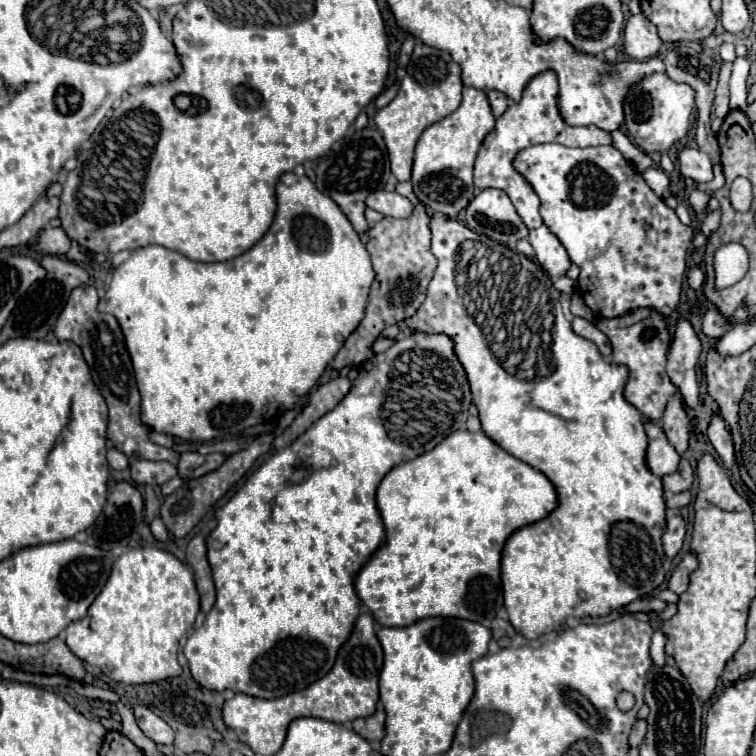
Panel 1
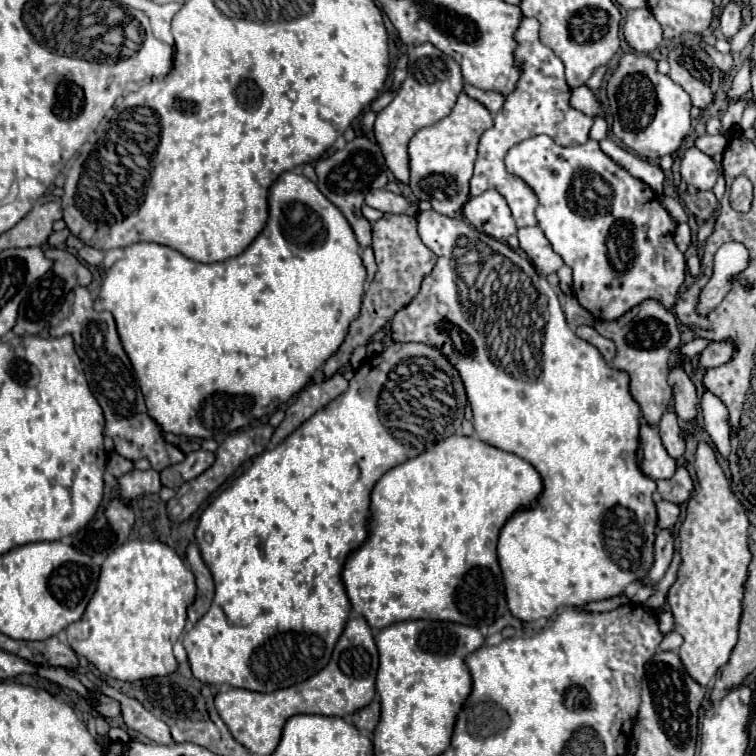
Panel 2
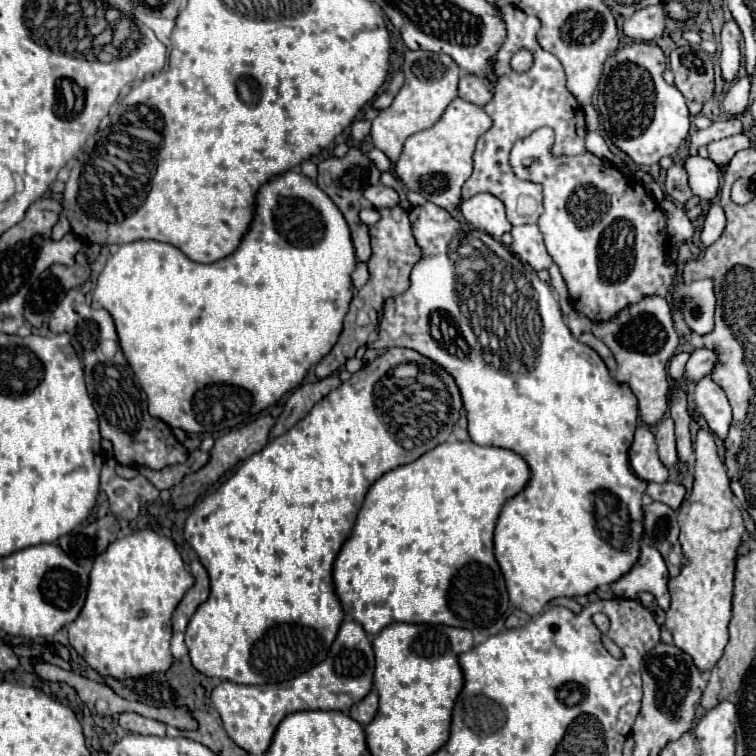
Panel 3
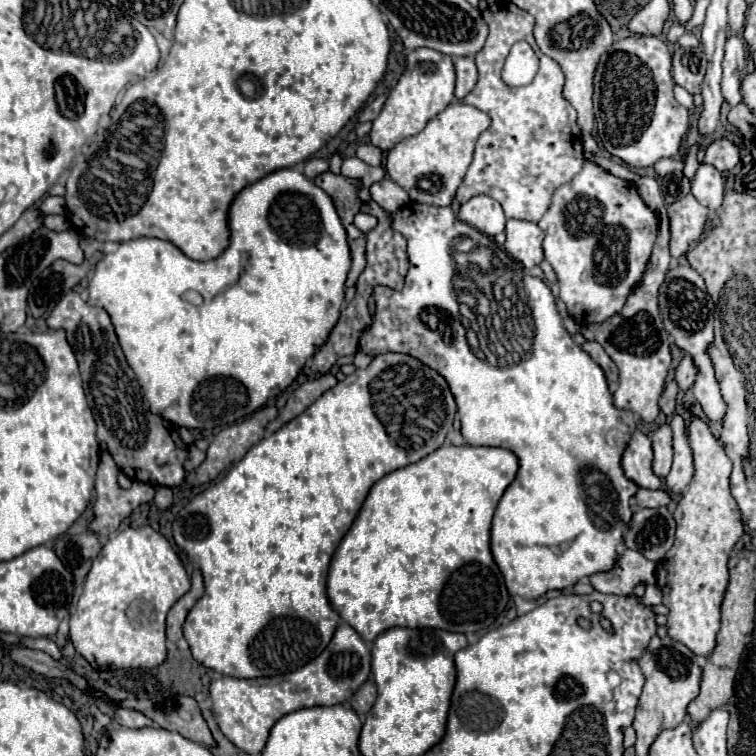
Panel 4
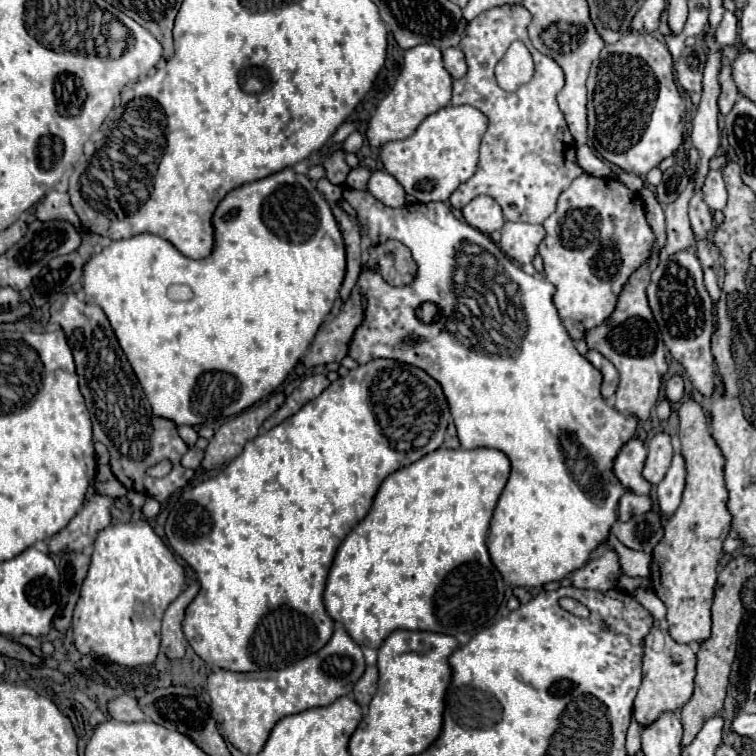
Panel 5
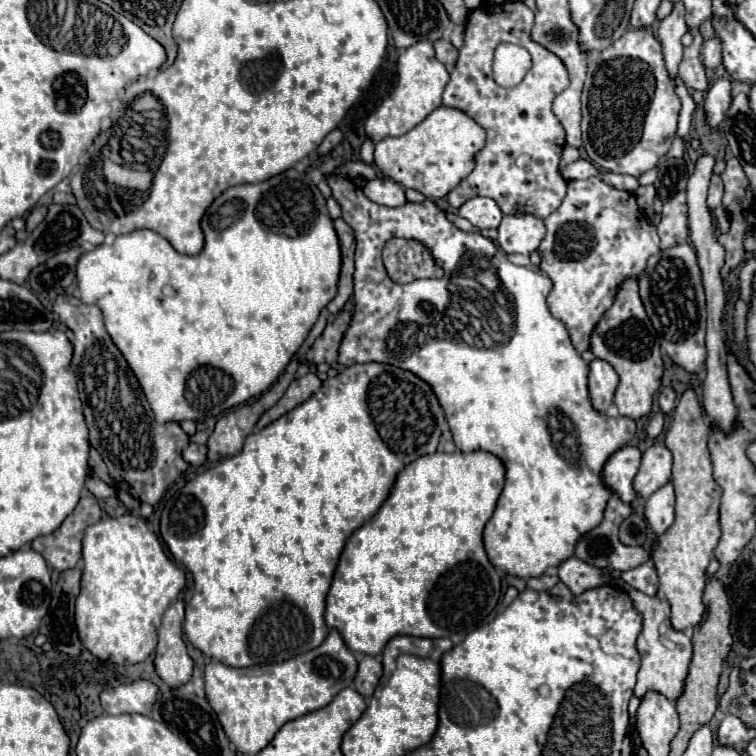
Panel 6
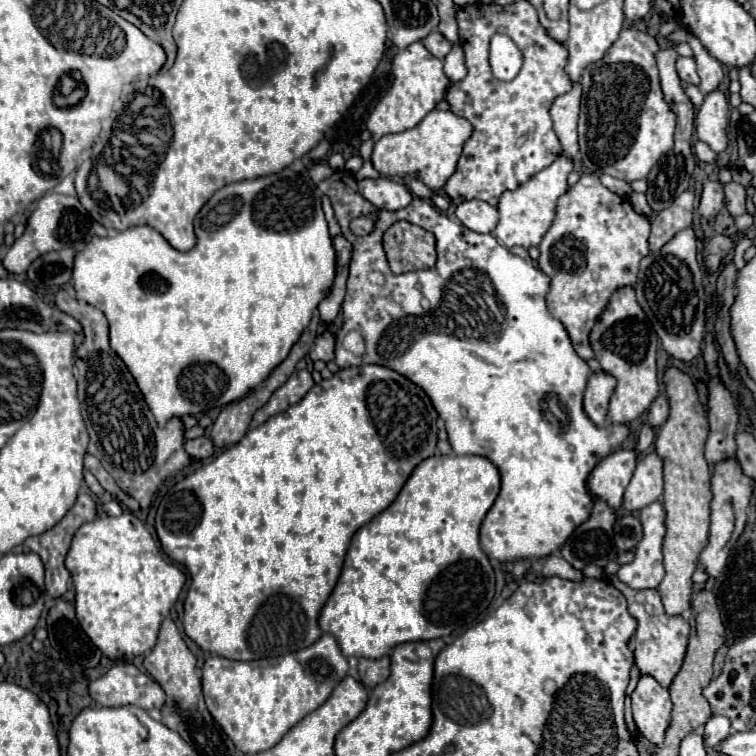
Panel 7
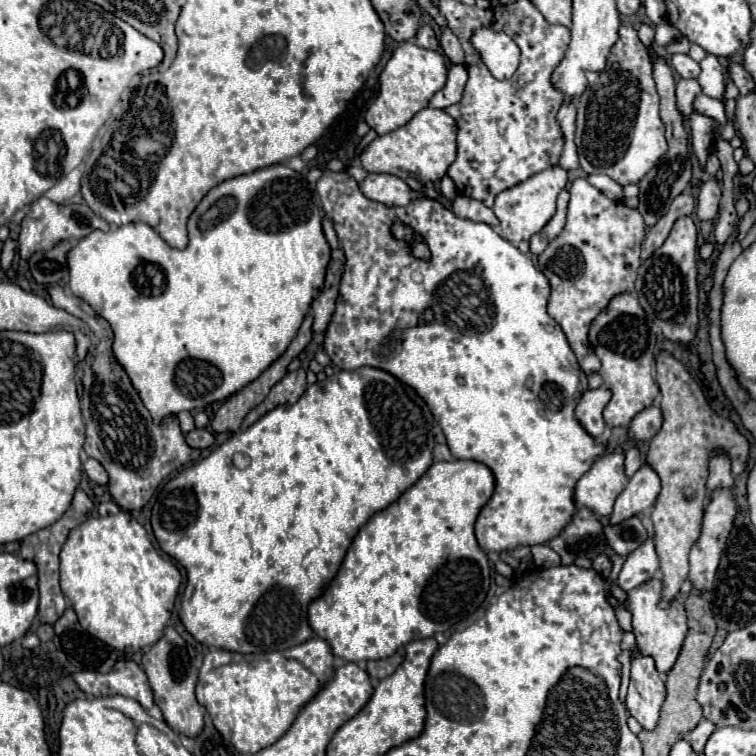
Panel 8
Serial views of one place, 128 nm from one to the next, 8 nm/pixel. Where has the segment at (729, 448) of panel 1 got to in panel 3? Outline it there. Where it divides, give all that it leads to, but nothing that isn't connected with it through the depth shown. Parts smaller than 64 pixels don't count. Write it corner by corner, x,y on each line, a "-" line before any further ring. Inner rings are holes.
704,376
696,384
694,402
696,410
706,418
710,430
724,440
732,422
732,408
724,390
710,376

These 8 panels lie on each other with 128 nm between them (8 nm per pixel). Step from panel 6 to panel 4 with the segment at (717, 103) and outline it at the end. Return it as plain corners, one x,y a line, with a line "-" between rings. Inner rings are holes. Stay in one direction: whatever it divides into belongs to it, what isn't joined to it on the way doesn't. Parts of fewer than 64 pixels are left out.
738,36
726,40
726,56
722,62
722,94
728,106
742,102
740,76
746,66
746,46

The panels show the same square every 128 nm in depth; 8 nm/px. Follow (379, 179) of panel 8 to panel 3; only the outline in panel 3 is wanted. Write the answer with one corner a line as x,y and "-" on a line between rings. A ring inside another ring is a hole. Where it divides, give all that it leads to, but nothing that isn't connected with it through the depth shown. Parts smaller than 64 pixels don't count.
376,184
376,186
370,186
366,188
364,196
370,200
370,204
374,208
390,208
390,206
396,206
398,204
398,194
396,190
384,186
384,184

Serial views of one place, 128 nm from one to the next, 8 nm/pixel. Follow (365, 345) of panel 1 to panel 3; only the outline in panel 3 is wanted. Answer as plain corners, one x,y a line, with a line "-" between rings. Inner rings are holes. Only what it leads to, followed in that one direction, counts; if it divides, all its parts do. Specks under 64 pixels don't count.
394,206
394,208
380,208
380,220
370,226
370,244
372,244
372,256
368,260
368,272
370,278
368,282
354,294
350,302
350,310
344,318
344,330
336,342
336,346
326,354
318,364
316,364
316,376
326,378
332,372
338,372
348,358
356,354
360,346
368,342
372,332
378,326
378,310
384,306
386,298
402,294
410,286
410,270
418,262
422,250
416,246
412,230
410,230
410,220
404,208

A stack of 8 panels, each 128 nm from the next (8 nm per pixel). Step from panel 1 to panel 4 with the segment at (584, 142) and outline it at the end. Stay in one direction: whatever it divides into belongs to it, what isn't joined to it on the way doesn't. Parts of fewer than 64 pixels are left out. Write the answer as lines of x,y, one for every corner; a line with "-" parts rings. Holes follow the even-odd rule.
510,2
488,6
482,12
482,18
488,26
488,38
484,48
474,56
478,82
460,102
486,112
492,118
492,124
478,138
474,160
456,192
456,200
464,204
478,194
486,194
502,204
506,218
538,222
550,208
554,190
570,182
582,170
584,150
580,128
576,124
576,112
562,98
564,74
560,66
550,56
542,54
534,42
534,18
-
518,40
526,40
534,48
540,58
540,70
532,84
510,88
502,82
500,70
508,50

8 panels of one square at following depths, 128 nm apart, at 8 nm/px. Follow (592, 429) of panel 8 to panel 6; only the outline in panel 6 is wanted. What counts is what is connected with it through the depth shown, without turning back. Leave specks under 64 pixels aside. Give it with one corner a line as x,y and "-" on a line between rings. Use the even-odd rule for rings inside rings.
592,360
590,362
590,378
588,378
588,390
594,410
604,414
608,406
612,404
614,392
618,386
618,374
614,368
604,360

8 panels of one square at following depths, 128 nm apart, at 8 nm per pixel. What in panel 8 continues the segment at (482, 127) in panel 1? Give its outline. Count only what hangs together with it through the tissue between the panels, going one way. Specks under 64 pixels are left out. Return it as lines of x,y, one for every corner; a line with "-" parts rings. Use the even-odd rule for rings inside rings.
422,108
410,122
394,132
376,136
358,156
366,172
386,172
400,178
410,174
422,182
438,182
456,156
456,122
444,110

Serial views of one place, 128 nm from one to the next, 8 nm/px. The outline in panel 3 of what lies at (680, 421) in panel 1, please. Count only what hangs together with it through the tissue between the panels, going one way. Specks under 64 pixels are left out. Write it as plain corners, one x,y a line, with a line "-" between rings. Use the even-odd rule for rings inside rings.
664,418
656,428
656,442
658,442
658,454
666,468
672,468
678,462
676,454
676,440
674,440
674,422
672,418

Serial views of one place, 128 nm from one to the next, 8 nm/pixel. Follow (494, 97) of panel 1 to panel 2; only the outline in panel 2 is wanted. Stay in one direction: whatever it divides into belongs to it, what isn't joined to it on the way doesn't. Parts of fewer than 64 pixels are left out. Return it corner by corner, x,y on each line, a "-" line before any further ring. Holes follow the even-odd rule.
470,84
464,86
464,92
466,92
470,98
474,98
476,102
480,102
482,106
486,106
490,114
496,114
496,112
502,108
504,100
506,100
500,92
484,92
484,90
474,88
474,86
470,86

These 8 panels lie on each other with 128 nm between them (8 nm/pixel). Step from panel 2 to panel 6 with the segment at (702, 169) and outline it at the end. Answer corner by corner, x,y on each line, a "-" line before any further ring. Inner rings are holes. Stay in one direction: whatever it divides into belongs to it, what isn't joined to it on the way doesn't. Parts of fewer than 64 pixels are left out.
712,176
712,182
710,182
710,190
708,190
708,208
714,210
722,204
722,194
724,194
724,186
722,186
722,180
720,176

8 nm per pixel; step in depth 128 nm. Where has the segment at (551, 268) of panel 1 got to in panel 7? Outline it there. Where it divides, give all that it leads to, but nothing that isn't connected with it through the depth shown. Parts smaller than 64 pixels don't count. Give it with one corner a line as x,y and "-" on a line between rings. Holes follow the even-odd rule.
558,156
554,160
554,164
550,164
542,172
534,174
526,184
518,186
516,190
508,190
500,196
498,206
496,206
498,214
500,214
500,222
494,230
494,234
506,248
512,248
512,246
530,248
530,246
540,244
542,236
554,222
556,200
566,192
566,178
570,172
572,172
572,160
568,160
566,156

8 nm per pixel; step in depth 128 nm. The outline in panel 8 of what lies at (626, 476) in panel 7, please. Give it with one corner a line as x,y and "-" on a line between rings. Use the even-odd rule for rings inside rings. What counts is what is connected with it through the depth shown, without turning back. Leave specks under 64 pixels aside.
606,454
596,458
592,468
576,482
574,502
590,508
596,516
610,516
614,500
626,488
624,456

